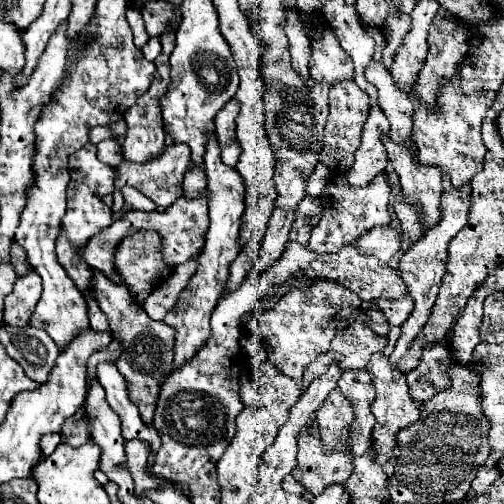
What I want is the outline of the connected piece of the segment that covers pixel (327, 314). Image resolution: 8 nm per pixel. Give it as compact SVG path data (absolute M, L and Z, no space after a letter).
M318 280L318 284L312 284L310 288L292 288L286 296L282 296L282 300L278 300L278 304L274 304L272 310L262 316L262 322L258 326L258 336L268 354L268 360L280 374L290 376L298 384L300 392L304 392L304 368L330 348L340 318L360 310L360 304L362 300L358 300L354 292L346 290L338 282Z

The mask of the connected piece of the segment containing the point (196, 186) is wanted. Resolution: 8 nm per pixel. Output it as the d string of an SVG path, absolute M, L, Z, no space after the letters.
M190 168L184 178L184 196L198 196L198 192L206 188L206 174L204 170L198 172L198 168Z

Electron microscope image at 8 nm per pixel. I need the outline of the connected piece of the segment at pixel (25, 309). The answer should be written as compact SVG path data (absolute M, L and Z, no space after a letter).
M30 270L26 276L16 278L14 290L6 296L4 324L24 328L30 324L30 316L42 296L42 278Z

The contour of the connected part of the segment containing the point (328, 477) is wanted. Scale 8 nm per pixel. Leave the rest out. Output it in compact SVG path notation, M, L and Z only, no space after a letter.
M308 420L308 426L302 428L300 436L298 435L298 464L292 472L292 476L306 488L306 494L310 496L318 496L324 492L326 486L330 484L338 484L338 482L346 482L350 478L350 472L354 470L354 462L352 456L348 454L330 454L326 456L322 452L322 440L320 440L320 433L318 434L318 424L316 420Z

